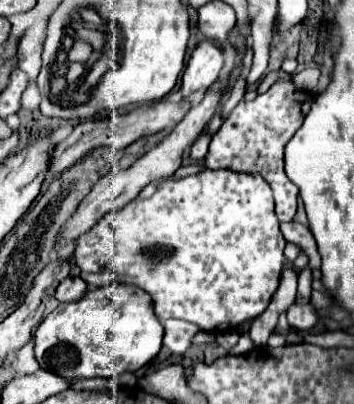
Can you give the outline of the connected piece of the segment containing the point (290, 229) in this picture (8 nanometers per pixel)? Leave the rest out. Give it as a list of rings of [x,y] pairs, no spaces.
[[[296,221],[282,223],[280,229],[282,229],[282,235],[284,235],[286,241],[292,241],[292,243],[300,245],[302,251],[308,255],[308,267],[320,269],[320,255],[318,255],[316,241],[314,241],[314,235],[310,233],[310,229],[306,225],[302,225],[302,223],[296,223]]]

